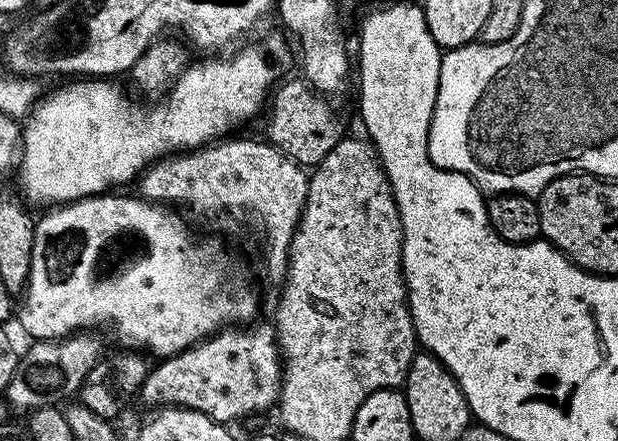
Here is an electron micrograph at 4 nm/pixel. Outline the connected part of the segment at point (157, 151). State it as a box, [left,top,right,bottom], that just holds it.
[17,36,291,206]

